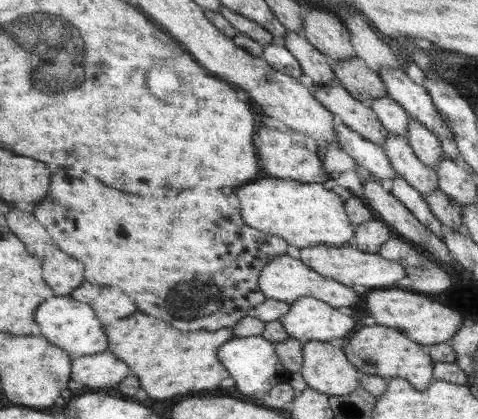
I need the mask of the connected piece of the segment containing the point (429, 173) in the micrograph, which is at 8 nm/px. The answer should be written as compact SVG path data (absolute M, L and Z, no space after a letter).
M389 134L382 144L391 166L408 184L424 196L434 193L439 178L434 167L424 164L414 154L407 137Z

